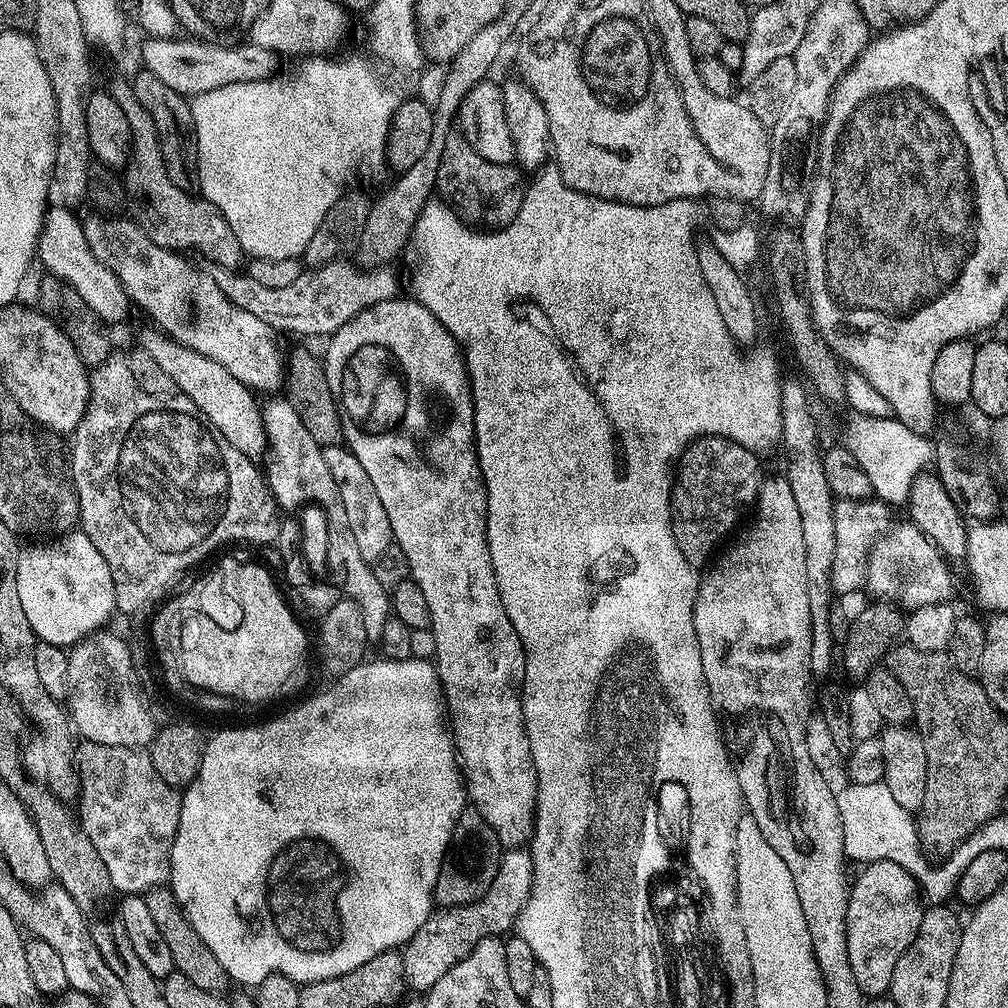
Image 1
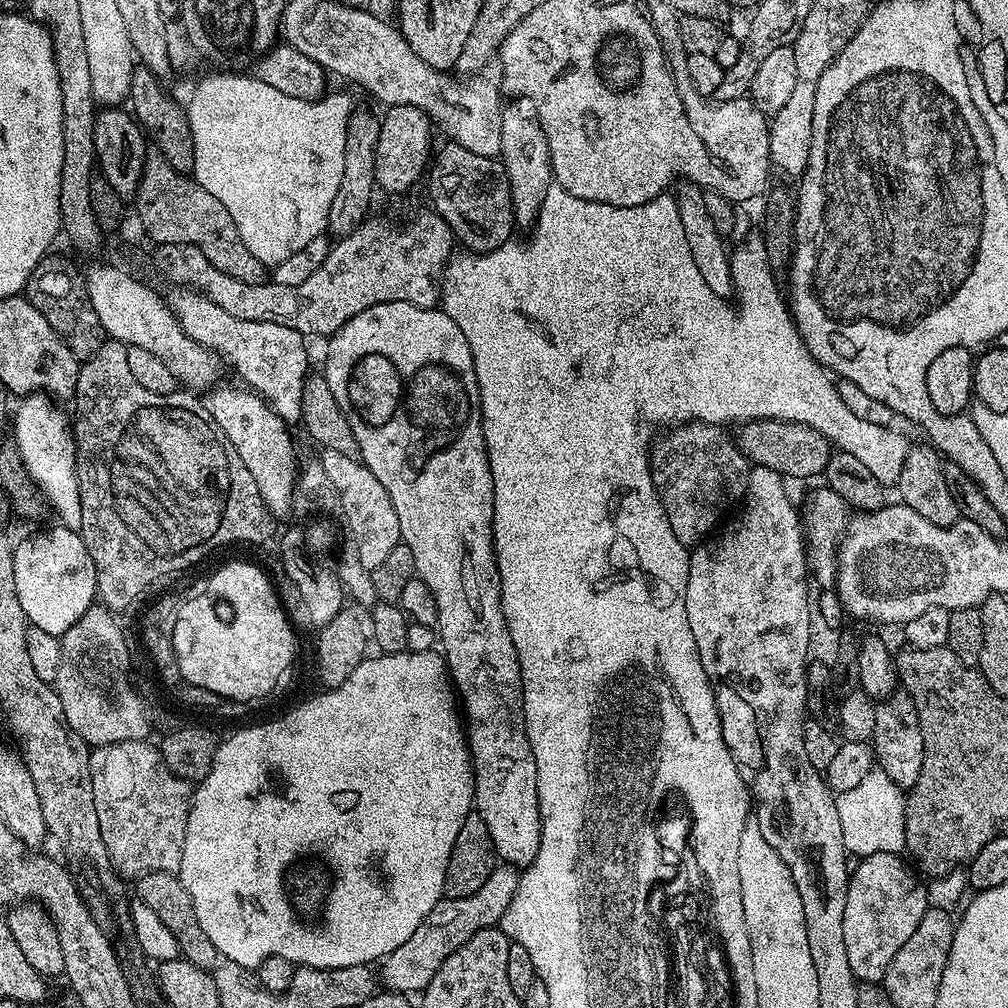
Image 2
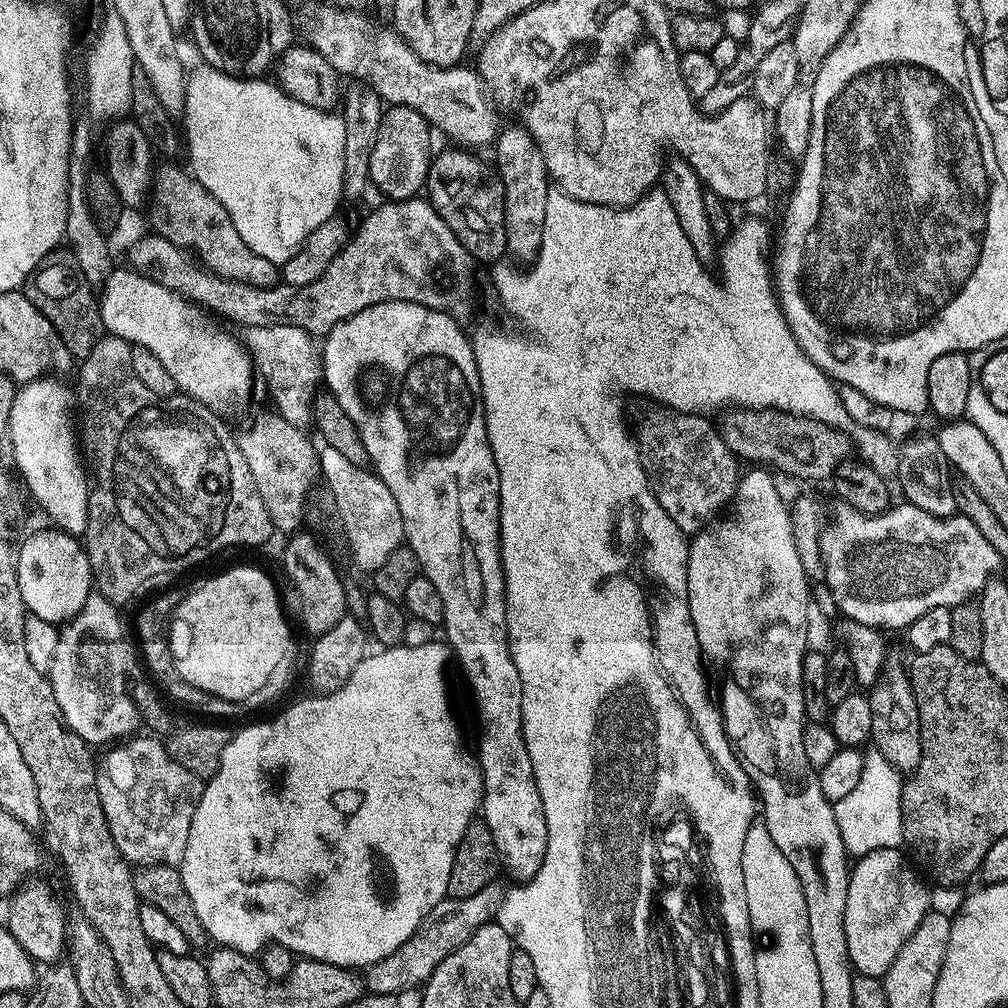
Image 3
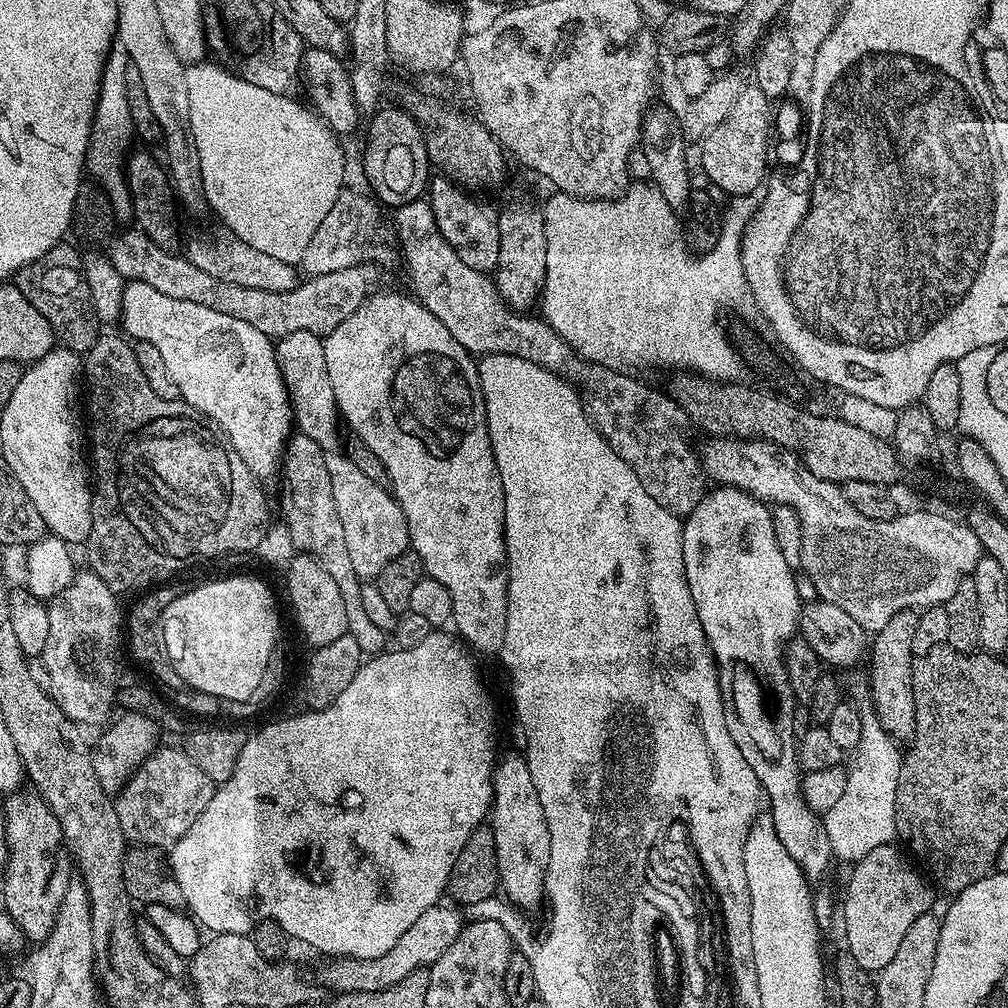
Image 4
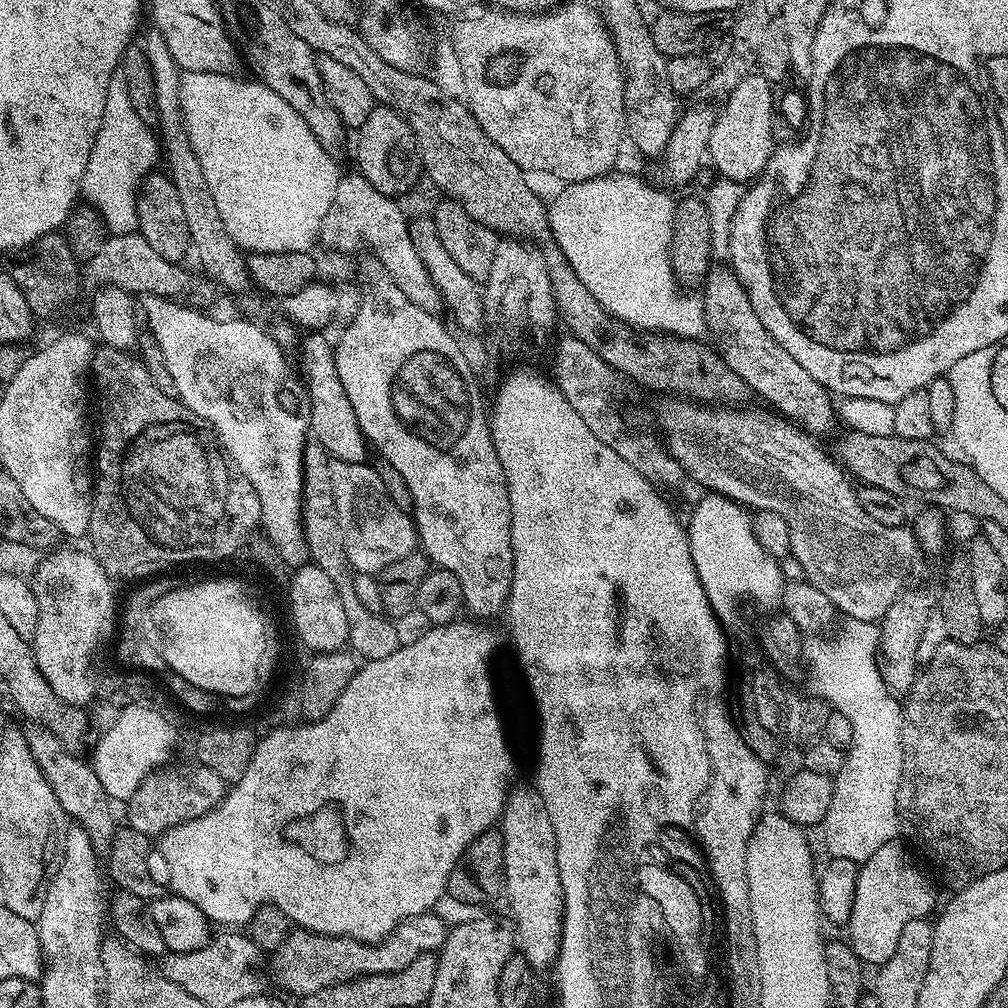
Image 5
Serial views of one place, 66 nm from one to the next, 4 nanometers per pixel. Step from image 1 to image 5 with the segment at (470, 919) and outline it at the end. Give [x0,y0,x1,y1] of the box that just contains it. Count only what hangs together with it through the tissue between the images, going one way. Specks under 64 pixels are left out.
[271,911,450,998]

